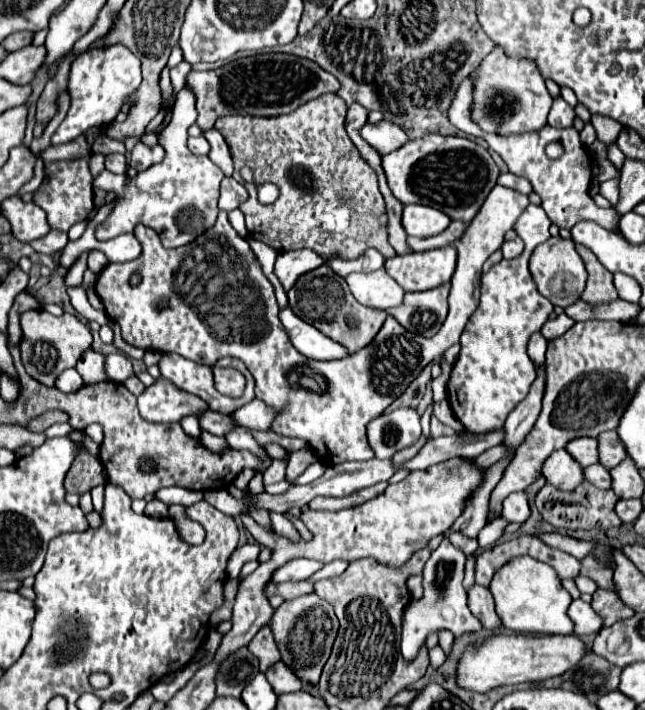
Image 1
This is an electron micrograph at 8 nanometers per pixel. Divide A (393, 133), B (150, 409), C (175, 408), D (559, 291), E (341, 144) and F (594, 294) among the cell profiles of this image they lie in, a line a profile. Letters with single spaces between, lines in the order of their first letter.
A
B C
D
E
F

